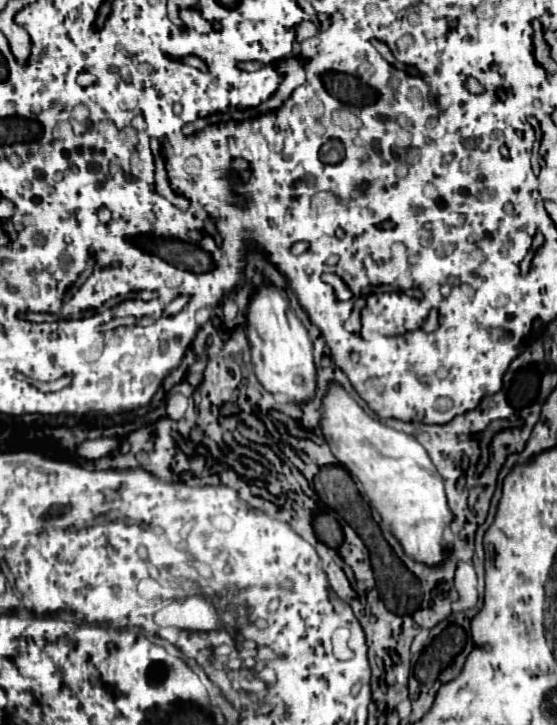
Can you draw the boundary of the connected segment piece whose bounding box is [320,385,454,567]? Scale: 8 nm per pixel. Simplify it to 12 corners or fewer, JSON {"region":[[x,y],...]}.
{"region":[[340,385],[320,425],[404,553],[452,553],[442,477]]}

